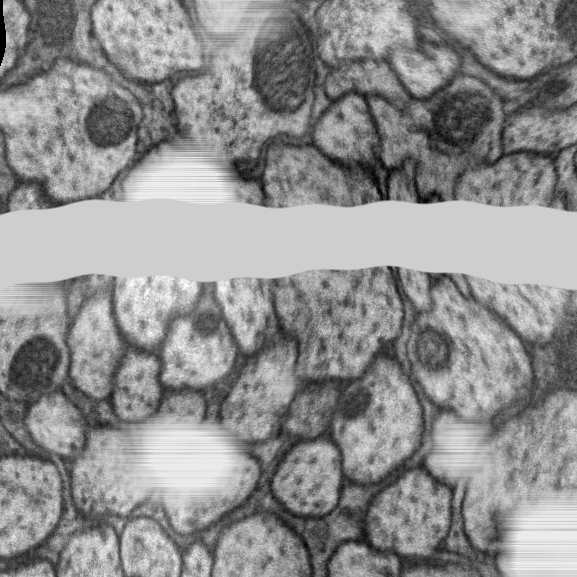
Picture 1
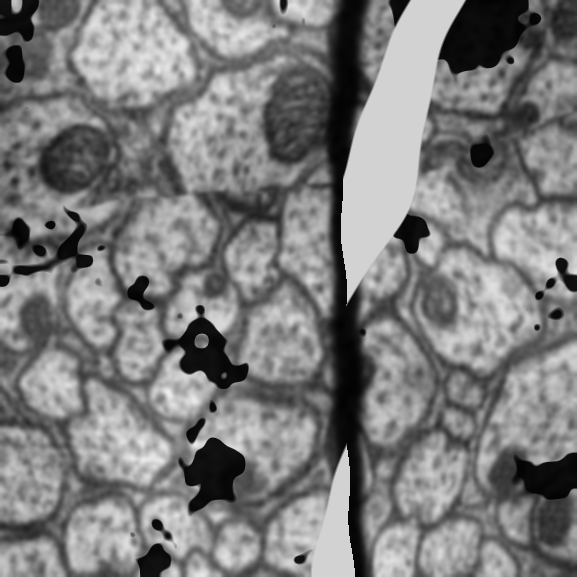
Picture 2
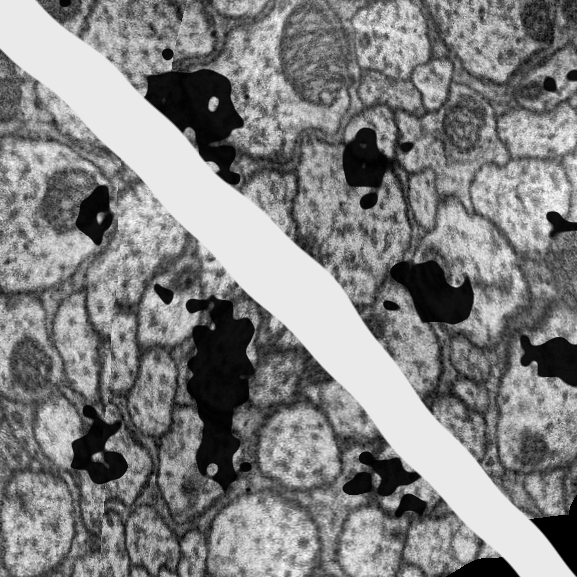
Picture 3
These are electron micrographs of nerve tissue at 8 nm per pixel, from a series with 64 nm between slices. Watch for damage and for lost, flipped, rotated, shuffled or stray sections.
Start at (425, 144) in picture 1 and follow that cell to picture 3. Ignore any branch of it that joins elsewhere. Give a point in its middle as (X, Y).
(453, 143)

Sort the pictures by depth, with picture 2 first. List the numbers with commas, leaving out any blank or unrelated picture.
2, 3, 1

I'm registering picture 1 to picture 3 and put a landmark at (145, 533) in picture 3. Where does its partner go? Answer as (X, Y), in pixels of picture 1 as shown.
(142, 543)

